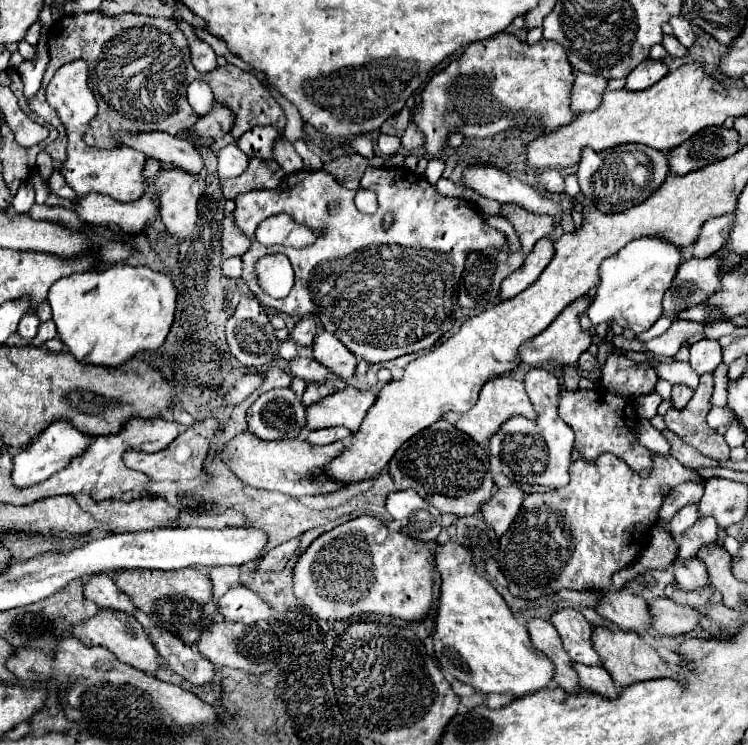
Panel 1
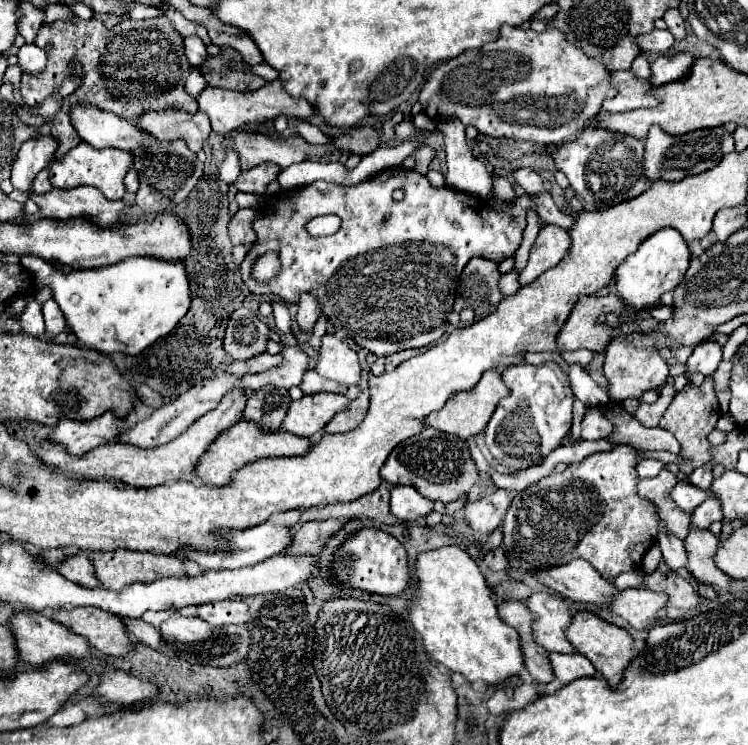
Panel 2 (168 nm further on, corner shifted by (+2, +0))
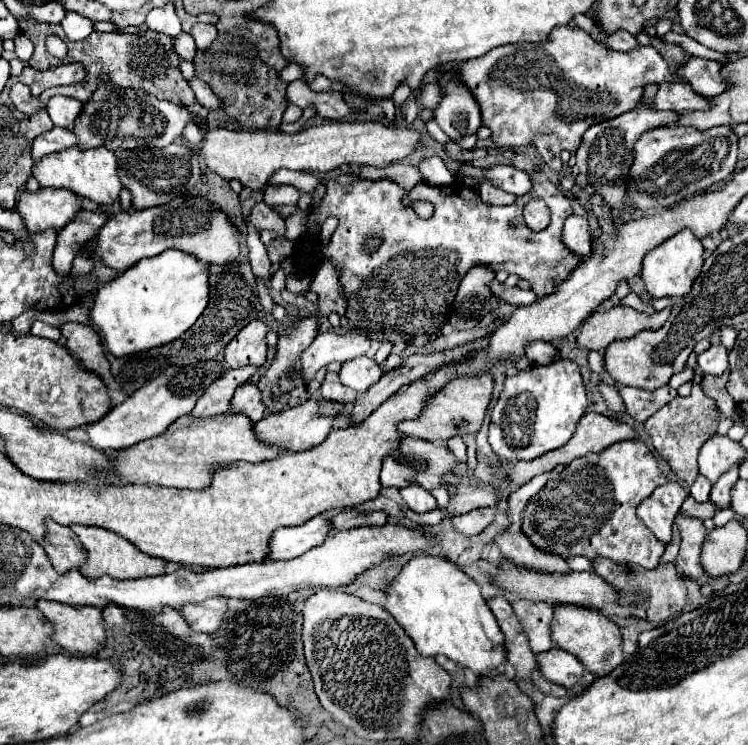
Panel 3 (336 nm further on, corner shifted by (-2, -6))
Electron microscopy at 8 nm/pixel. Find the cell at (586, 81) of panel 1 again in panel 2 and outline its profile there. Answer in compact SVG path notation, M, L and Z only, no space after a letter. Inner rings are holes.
M630 70L612 72L610 84L618 90L618 94L602 102L604 112L628 112L636 108L658 106L658 100L650 96L652 84L648 80L636 80L636 76Z

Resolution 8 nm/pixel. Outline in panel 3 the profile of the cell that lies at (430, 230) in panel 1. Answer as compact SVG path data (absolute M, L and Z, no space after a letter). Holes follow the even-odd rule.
M540 170L530 172L530 180L532 180L532 190L526 196L518 196L516 202L512 202L510 206L484 204L480 200L478 190L468 188L462 182L452 182L448 186L430 186L426 182L420 182L410 192L410 200L412 202L430 200L436 206L430 220L420 220L412 206L402 204L404 190L392 180L376 180L376 182L356 180L346 188L340 186L338 182L330 180L326 184L328 190L326 190L326 196L324 196L318 212L308 214L308 224L314 224L314 222L322 224L328 216L336 216L338 228L332 234L332 240L324 248L322 256L318 256L318 248L310 246L308 242L298 246L296 256L302 262L306 260L312 264L316 264L318 260L324 262L326 258L332 258L336 262L340 278L342 278L340 282L342 282L346 296L348 296L346 318L348 318L350 326L358 330L358 334L366 334L372 340L388 340L388 342L404 340L406 344L426 346L426 344L430 344L430 340L434 340L440 334L442 326L448 322L460 280L464 278L464 274L470 268L484 266L484 268L490 268L492 272L504 270L508 274L516 274L516 276L528 280L532 290L536 292L536 296L542 298L542 296L552 294L554 288L558 286L556 282L566 280L570 276L570 272L574 268L578 268L578 264L582 264L584 258L574 256L574 252L570 252L562 244L562 224L572 214L572 206L570 206L568 196L564 192L560 192L560 188L556 188L546 178L546 174ZM530 198L542 198L550 208L552 222L542 232L534 232L524 224L522 208ZM370 236L382 238L382 246L374 254L368 254L364 250L364 240Z

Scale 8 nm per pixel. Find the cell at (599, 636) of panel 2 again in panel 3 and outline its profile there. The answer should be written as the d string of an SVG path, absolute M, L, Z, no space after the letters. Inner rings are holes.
M578 604L554 606L554 620L550 622L550 632L558 648L576 656L582 666L596 676L606 676L622 662L620 628L602 612L594 612L594 608L578 608Z

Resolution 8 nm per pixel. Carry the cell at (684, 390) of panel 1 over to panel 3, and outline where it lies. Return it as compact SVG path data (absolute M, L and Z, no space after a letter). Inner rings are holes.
M722 344L710 346L706 352L698 356L698 366L704 374L722 376L728 370L728 350Z

